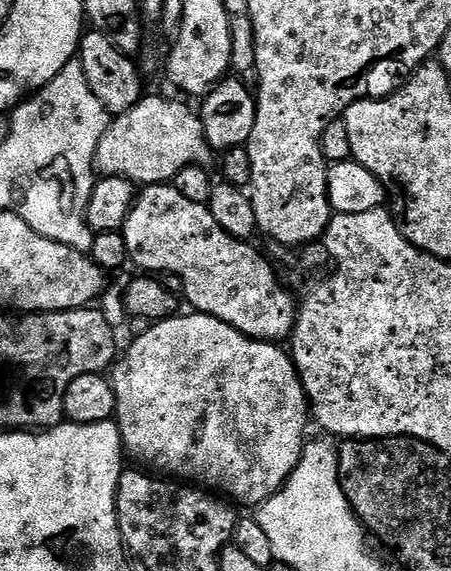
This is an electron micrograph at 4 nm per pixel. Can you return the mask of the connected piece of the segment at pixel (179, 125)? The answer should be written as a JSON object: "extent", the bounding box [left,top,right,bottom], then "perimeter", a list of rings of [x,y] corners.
{"extent":[94,95,213,187],"perimeter":[[[147,95],[108,124],[95,152],[94,166],[104,177],[124,177],[146,187],[174,182],[182,169],[206,166],[210,157],[213,150],[207,146],[203,120],[194,108],[167,97]]]}

